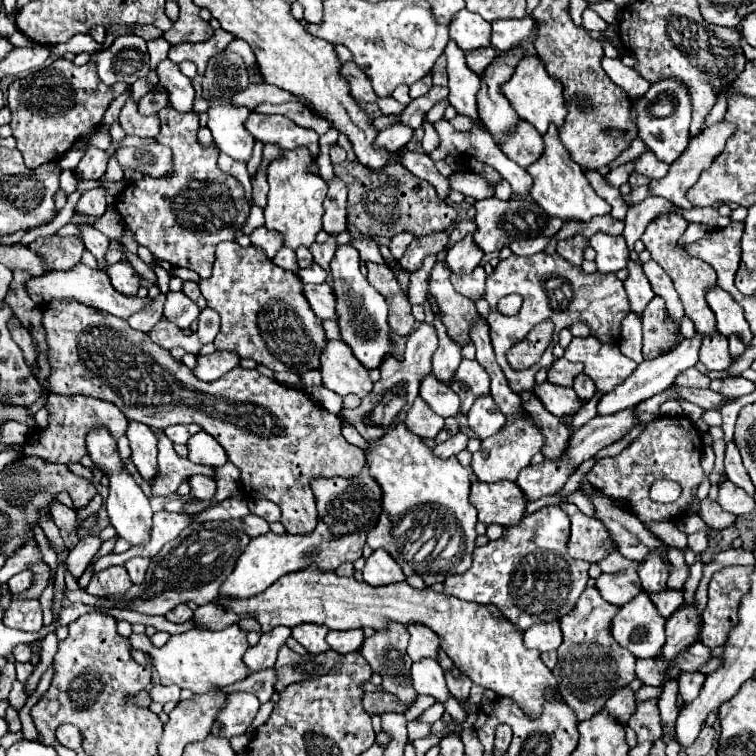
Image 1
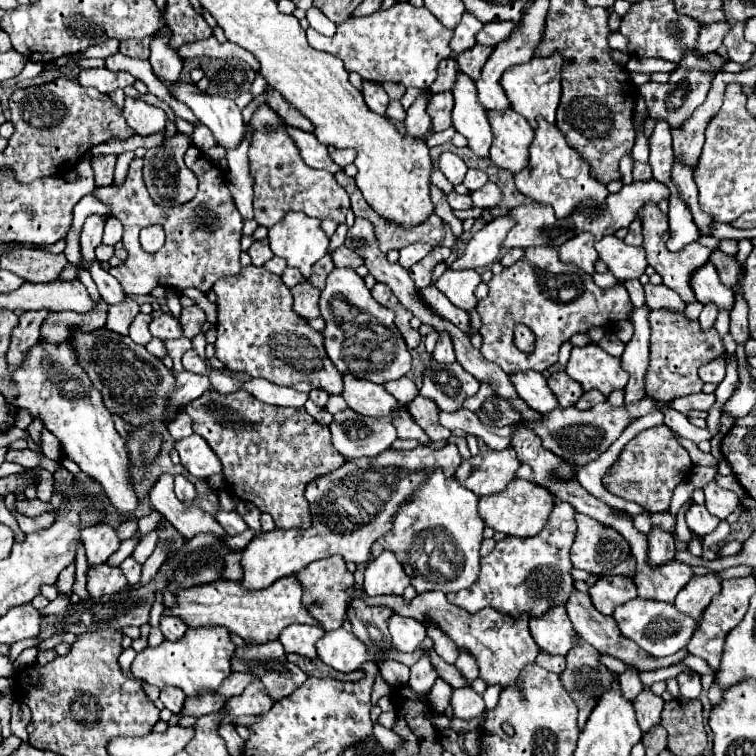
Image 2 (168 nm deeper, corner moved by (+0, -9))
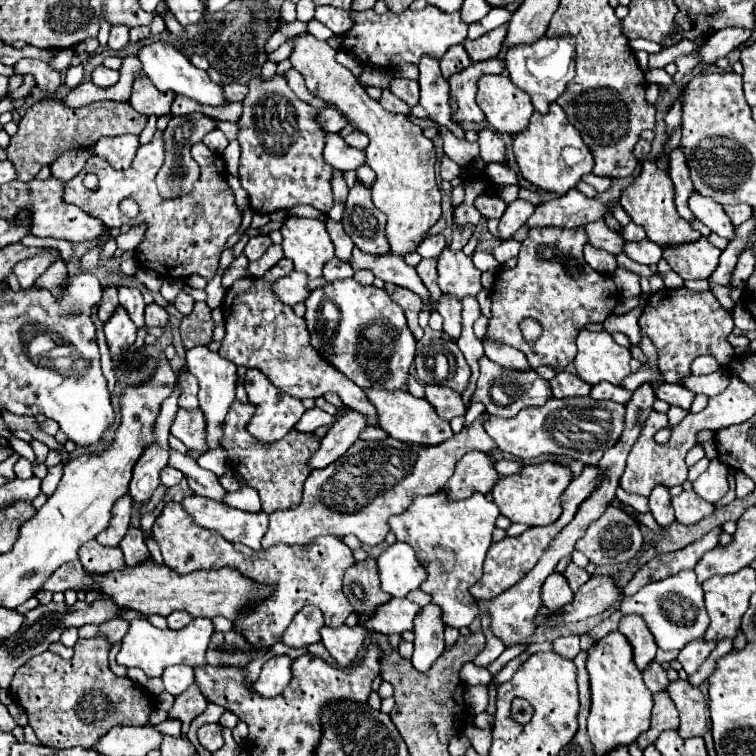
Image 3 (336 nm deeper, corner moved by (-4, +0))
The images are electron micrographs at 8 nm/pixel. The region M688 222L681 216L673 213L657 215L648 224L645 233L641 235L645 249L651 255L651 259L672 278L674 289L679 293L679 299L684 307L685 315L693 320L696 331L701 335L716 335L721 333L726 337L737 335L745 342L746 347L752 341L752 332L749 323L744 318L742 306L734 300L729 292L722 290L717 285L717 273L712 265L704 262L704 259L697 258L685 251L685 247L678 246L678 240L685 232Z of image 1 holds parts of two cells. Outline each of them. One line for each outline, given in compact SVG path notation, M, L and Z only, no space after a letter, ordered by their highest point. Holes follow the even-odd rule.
M663 213L657 215L657 218L648 224L640 240L645 244L645 249L648 250L651 259L657 262L672 278L674 289L679 293L685 315L693 320L696 331L700 331L701 335L716 335L718 334L717 322L713 310L705 301L705 292L709 287L717 284L717 273L712 265L704 262L704 259L690 255L685 251L685 247L678 246L678 240L685 232L687 225L688 222L677 214Z
M716 284L705 292L705 301L714 312L718 333L726 337L737 335L745 342L746 347L750 346L753 335L749 323L744 318L742 306L734 300L733 296Z

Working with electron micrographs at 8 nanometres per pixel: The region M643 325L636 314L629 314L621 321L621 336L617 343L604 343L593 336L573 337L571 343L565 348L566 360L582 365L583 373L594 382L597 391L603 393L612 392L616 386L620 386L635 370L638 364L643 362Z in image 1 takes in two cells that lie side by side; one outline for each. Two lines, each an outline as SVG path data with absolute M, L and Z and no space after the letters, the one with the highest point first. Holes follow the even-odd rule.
M629 312L629 314L621 321L621 336L617 340L617 344L621 353L628 358L634 360L638 365L643 362L643 325L641 320L637 318L636 314Z
M593 336L573 337L571 343L565 348L566 360L582 365L583 373L594 382L597 391L612 392L620 386L635 370L637 364L631 358L624 356L617 343L604 343Z

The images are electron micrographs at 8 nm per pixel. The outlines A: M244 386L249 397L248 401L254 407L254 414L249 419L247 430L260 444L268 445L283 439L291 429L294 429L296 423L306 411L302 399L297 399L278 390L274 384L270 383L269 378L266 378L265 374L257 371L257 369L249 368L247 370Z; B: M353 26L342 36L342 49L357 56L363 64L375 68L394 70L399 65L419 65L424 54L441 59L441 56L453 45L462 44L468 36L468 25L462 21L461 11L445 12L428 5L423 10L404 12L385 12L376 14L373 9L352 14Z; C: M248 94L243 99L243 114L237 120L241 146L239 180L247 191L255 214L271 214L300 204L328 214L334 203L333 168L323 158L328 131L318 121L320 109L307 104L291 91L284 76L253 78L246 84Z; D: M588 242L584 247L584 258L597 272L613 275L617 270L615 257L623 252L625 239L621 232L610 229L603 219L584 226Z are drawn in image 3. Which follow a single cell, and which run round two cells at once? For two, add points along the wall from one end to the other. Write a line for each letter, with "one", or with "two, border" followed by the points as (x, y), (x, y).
A: one
B: one
C: one
D: two, border (588, 240), (592, 245), (605, 249), (615, 256)

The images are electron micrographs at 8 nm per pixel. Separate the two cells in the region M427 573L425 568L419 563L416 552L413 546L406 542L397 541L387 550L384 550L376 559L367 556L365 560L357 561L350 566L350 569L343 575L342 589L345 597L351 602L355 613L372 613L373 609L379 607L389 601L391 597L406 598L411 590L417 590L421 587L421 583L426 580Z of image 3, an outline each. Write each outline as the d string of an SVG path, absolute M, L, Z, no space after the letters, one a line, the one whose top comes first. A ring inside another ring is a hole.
M397 541L376 558L381 590L395 598L406 598L426 580L425 568L419 563L413 546Z
M369 556L363 562L354 562L345 572L342 589L355 613L372 613L392 597L381 590L377 560Z

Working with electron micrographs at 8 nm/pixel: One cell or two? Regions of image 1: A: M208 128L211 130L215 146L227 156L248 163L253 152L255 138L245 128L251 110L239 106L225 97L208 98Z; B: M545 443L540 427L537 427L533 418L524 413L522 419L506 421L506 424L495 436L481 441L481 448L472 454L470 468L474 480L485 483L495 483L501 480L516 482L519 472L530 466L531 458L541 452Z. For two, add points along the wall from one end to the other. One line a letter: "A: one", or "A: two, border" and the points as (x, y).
A: one
B: one

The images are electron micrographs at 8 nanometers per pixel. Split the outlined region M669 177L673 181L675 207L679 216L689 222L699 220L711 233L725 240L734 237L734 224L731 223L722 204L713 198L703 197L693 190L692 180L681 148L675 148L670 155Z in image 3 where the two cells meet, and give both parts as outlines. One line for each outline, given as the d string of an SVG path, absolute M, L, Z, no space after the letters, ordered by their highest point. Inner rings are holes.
M675 148L670 155L669 177L673 181L675 207L679 216L689 222L695 221L696 217L690 211L688 201L692 195L693 185L690 177L686 160L682 154L681 148Z
M692 192L688 201L689 209L701 223L705 224L711 233L715 233L725 240L731 241L734 237L734 224L731 223L722 204L713 198L703 197Z

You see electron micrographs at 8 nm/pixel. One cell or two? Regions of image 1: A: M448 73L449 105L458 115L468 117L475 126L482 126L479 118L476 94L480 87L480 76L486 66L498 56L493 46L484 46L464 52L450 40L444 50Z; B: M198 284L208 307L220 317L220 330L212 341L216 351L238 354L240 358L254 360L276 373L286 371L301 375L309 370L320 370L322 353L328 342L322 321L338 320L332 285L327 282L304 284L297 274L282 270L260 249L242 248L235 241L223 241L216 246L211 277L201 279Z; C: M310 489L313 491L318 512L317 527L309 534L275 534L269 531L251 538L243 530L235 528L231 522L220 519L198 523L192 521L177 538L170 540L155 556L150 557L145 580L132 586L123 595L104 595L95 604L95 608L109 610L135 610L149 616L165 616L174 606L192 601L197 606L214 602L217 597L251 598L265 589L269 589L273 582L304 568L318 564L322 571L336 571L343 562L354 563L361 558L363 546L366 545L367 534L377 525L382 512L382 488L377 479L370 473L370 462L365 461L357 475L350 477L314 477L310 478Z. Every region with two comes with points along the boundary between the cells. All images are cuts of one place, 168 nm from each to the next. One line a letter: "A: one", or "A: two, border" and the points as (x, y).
A: two, border (464, 52), (466, 65), (479, 76)
B: two, border (304, 284), (301, 287), (301, 292), (312, 311), (321, 321)
C: two, border (251, 538), (234, 563), (233, 569), (222, 582), (217, 594), (218, 596)

